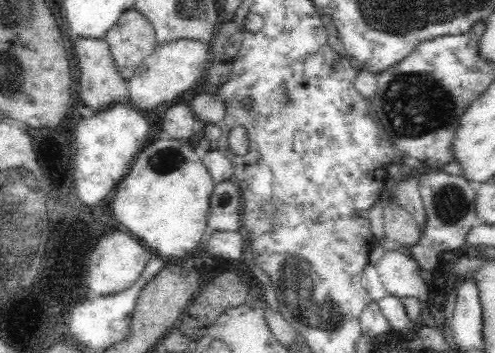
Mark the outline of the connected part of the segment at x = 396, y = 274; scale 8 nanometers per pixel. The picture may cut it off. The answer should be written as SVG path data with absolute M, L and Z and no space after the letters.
M398 250L385 251L384 256L375 264L382 284L388 295L404 298L416 297L424 305L420 307L420 324L436 327L434 317L429 311L429 288L421 266L409 254Z

